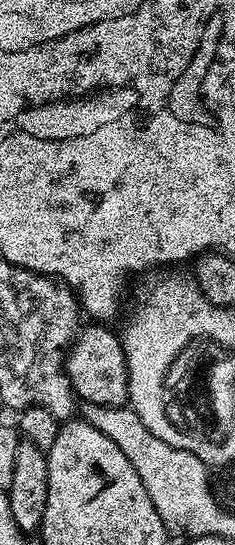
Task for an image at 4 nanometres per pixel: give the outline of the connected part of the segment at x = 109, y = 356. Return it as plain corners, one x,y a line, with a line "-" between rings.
87,325
76,333
65,355
65,373
75,389
76,399
89,404
127,406
127,365
122,337
116,331
114,334
110,325

